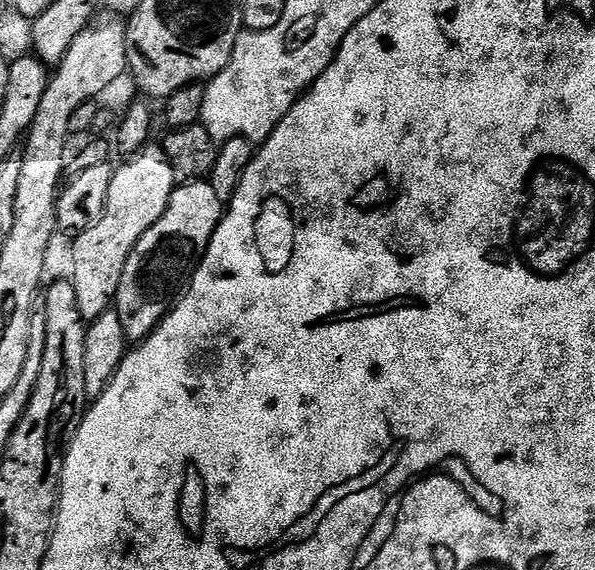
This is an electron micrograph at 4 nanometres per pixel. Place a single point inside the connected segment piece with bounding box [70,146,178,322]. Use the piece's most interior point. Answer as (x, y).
(140, 190)

